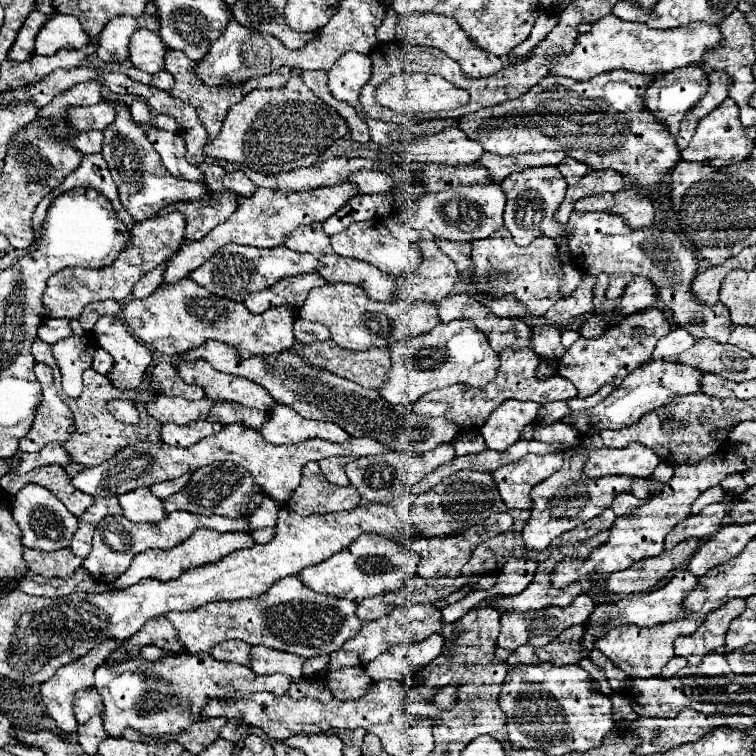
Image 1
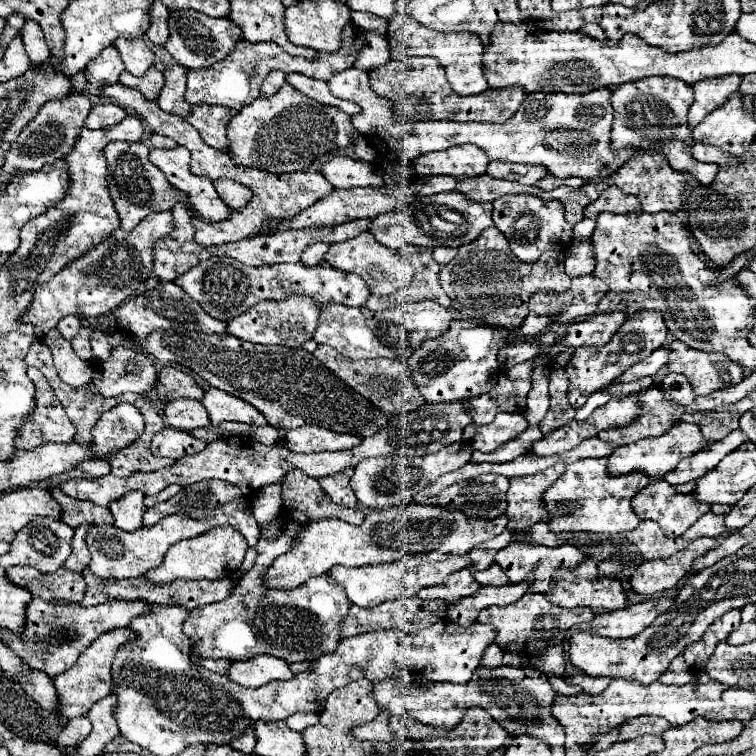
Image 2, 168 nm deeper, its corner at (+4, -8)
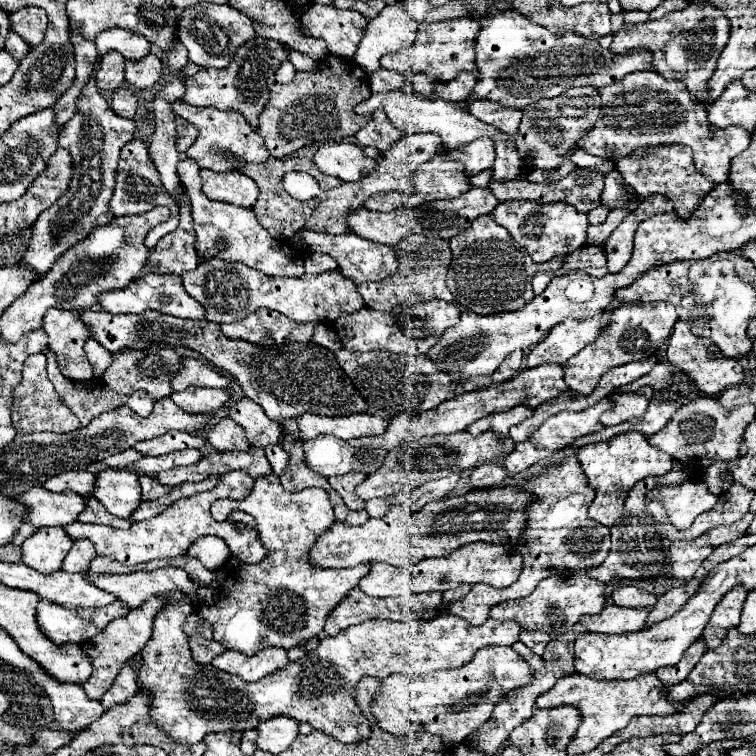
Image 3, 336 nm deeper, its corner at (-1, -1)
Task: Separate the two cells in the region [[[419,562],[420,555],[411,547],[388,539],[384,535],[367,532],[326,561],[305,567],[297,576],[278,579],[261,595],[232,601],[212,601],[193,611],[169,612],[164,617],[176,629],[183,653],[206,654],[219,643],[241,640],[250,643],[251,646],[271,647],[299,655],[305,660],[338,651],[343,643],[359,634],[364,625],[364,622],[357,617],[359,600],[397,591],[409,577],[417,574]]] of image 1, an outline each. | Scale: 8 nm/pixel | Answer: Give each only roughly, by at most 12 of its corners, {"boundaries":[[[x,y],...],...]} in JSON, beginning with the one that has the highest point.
{"boundaries":[[[367,532],[296,578],[359,602],[397,591],[420,555]],[[296,576],[169,612],[182,652],[241,640],[305,659],[364,622],[358,602]]]}

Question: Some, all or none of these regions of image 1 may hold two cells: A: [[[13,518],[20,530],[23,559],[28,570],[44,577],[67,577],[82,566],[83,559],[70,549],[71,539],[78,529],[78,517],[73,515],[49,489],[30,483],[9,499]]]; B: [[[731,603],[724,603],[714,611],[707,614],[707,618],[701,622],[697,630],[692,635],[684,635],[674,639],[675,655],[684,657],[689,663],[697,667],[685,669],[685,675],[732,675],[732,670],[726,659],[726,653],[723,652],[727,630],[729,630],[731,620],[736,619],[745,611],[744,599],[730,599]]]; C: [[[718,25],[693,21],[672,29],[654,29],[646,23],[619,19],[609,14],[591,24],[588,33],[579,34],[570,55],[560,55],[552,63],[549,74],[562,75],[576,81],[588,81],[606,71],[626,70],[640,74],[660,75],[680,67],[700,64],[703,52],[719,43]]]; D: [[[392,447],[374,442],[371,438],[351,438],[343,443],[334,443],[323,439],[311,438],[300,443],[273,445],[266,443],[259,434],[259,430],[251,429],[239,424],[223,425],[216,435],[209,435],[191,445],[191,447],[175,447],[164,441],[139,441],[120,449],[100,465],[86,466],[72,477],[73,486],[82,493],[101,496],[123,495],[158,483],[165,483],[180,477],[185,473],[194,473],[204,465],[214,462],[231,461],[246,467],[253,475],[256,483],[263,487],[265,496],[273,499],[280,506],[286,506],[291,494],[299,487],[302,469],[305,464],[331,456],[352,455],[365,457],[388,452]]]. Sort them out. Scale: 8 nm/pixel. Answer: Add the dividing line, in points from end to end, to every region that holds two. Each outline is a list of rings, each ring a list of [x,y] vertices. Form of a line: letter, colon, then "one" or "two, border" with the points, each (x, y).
A: two, border (69, 547), (64, 546), (55, 550), (24, 548)
B: two, border (722, 650), (710, 652), (696, 665)
C: one
D: one

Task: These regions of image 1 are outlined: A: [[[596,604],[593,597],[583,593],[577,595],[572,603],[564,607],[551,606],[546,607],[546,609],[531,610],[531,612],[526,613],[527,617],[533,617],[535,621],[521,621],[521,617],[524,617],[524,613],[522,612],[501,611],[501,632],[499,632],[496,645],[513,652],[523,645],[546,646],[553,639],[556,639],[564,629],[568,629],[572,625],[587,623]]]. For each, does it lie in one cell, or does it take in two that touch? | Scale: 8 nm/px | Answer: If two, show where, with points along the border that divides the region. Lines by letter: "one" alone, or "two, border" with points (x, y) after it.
A: one

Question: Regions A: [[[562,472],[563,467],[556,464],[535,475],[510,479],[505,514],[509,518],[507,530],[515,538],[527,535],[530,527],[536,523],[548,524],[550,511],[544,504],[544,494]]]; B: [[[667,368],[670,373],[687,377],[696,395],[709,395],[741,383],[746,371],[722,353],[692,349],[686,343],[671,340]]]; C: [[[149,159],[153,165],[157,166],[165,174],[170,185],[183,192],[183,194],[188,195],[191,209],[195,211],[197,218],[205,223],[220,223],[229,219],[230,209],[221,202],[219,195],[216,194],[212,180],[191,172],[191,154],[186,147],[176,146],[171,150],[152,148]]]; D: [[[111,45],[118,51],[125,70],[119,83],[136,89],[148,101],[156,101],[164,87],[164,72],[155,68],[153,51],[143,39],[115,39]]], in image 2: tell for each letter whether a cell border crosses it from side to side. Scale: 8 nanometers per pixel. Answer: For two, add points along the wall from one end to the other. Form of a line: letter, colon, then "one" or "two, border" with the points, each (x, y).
A: one
B: one
C: one
D: two, border (152, 66), (139, 76), (125, 70)

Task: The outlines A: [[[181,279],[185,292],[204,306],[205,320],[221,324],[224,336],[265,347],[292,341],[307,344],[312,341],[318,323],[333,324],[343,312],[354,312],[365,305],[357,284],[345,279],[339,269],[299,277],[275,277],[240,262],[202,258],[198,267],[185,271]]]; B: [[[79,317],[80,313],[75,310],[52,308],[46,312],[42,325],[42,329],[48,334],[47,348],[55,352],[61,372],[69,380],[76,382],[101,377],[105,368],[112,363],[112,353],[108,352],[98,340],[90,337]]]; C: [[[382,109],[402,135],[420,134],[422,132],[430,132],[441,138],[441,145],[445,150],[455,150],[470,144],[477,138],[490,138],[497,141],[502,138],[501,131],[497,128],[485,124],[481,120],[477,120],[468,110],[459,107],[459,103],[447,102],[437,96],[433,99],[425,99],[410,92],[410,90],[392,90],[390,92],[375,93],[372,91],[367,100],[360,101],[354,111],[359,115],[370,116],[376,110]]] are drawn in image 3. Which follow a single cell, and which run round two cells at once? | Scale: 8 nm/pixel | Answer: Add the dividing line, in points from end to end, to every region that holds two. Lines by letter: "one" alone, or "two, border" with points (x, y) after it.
A: two, border (317, 323), (296, 321), (276, 309), (260, 307), (242, 319), (224, 322), (221, 325)
B: two, border (89, 336), (85, 340), (82, 349), (95, 376)
C: one

